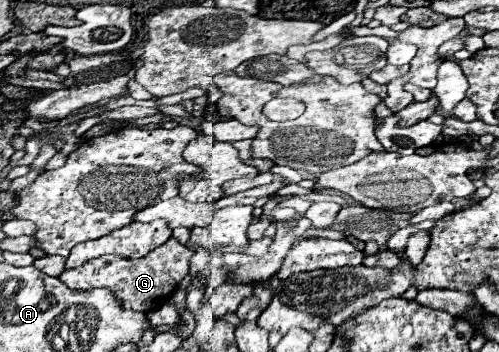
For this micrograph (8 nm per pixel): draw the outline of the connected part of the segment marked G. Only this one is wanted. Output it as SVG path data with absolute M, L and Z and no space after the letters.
M170 237L164 245L156 247L142 259L128 259L120 255L100 255L98 259L90 259L82 263L82 267L64 269L60 273L60 281L66 283L70 289L94 289L94 287L108 287L120 299L120 303L132 311L154 311L162 303L166 303L176 285L186 277L190 269L190 257L194 251L186 245L180 245L174 237Z

